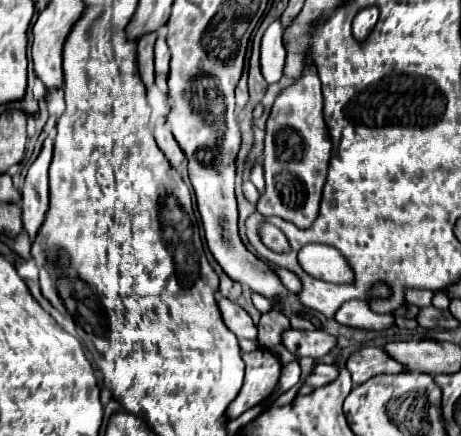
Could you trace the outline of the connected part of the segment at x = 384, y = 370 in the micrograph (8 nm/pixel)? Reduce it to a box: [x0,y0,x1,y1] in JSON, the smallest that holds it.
[347,348,403,386]

